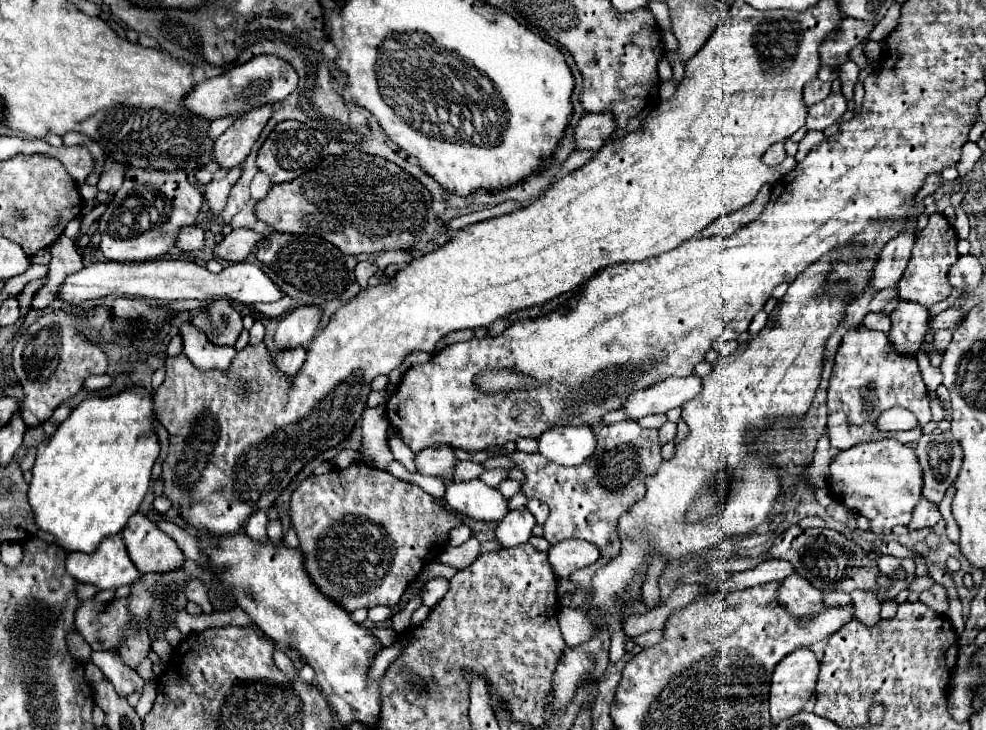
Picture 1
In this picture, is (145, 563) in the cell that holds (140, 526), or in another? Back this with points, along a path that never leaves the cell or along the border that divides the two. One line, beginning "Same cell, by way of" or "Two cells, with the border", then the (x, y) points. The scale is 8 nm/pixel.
Same cell, by way of (138, 552)

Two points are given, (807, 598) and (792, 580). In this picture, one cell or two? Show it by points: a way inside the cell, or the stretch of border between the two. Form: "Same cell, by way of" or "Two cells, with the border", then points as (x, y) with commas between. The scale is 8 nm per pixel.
Same cell, by way of (808, 594)

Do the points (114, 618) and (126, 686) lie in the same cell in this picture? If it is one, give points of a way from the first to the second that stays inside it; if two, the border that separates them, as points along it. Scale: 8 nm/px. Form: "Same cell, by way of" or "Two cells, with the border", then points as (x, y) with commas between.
Two cells, with the border (92, 650), (118, 649), (121, 651), (120, 654), (124, 662), (127, 662), (127, 665), (130, 665), (132, 668), (136, 668)

